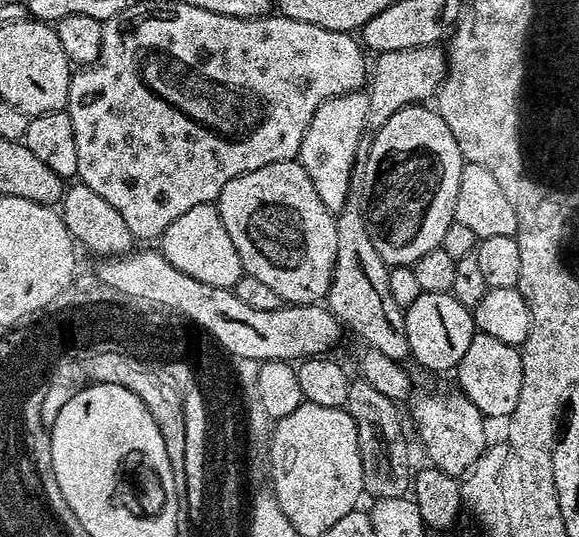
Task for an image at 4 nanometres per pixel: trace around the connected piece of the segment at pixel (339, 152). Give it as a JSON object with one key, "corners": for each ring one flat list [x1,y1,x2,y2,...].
{"corners":[[362,90,351,91,348,95,338,95,321,104,303,135,298,162,303,164,305,173,309,173,313,189,317,189,323,204,333,213,347,207,351,176,357,171,355,158,359,155,359,142,363,139,363,130,368,130,370,118,370,94]]}

